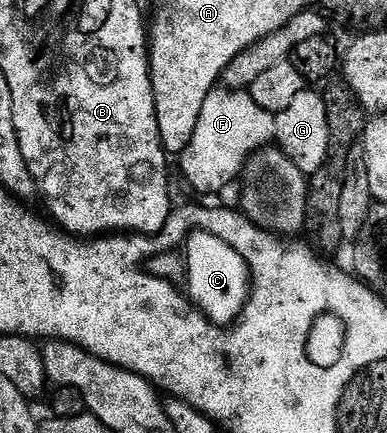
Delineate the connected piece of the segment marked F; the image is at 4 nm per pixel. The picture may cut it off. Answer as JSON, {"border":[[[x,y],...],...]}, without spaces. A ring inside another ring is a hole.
{"border":[[[216,85],[210,89],[204,103],[201,104],[199,118],[196,119],[196,126],[193,127],[192,137],[179,154],[180,167],[192,186],[216,193],[222,185],[235,180],[241,174],[247,157],[258,148],[271,142],[274,139],[274,133],[274,113],[264,110],[256,104],[247,90]]]}

